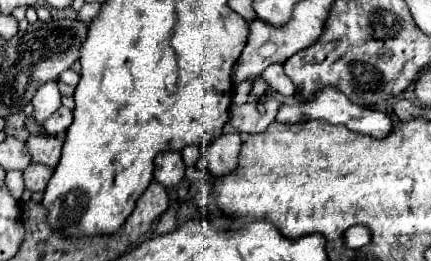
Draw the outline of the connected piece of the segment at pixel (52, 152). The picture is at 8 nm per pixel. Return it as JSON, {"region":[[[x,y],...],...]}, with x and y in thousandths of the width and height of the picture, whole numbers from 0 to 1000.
{"region":[[[88,513],[88,521],[70,521],[60,536],[65,582],[74,598],[79,628],[102,628],[111,644],[130,644],[139,590],[144,590],[144,536],[130,521],[111,521],[111,513]]]}

